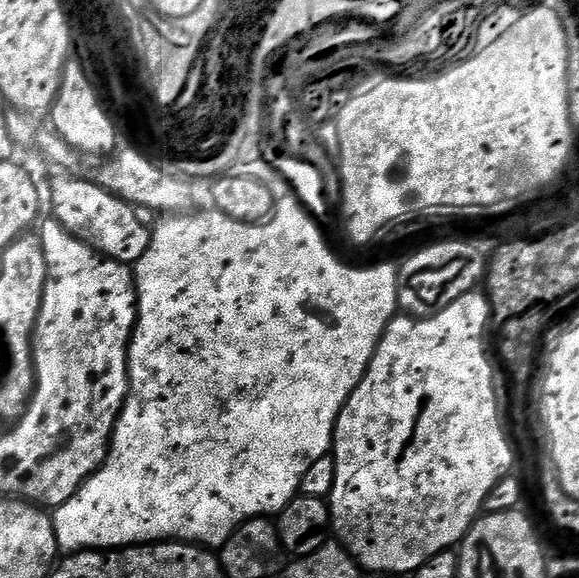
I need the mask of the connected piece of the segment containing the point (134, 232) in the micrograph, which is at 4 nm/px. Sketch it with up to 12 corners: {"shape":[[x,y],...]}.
{"shape":[[82,178],[50,186],[52,217],[113,262],[136,264],[151,227]]}

